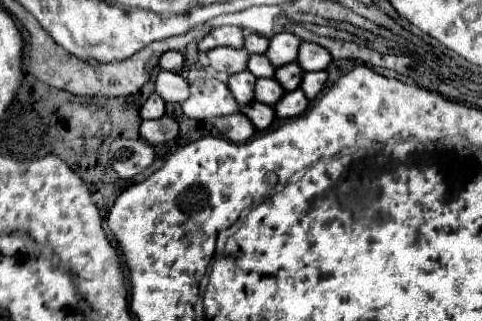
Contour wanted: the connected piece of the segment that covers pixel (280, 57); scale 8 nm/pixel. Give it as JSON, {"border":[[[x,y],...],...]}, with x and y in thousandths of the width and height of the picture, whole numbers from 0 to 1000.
{"border":[[[600,100],[571,106],[571,112],[558,125],[558,150],[554,150],[550,174],[558,181],[558,193],[562,193],[571,212],[579,212],[579,206],[587,206],[587,199],[600,199],[600,193],[612,193],[612,187],[616,187],[620,137],[624,137],[624,125],[612,118],[608,106],[600,106]]]}

